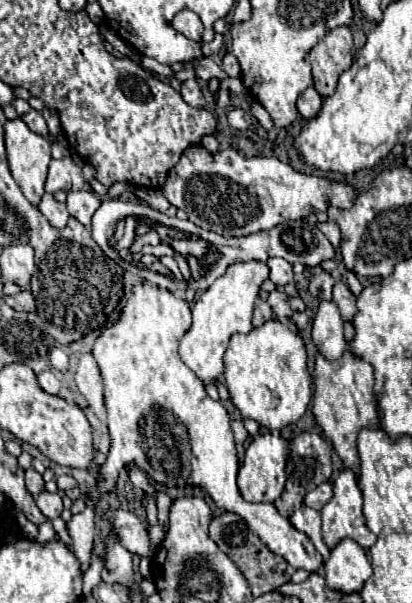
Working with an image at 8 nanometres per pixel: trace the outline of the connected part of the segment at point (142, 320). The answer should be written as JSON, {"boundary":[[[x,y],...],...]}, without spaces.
{"boundary":[[[143,282],[133,286],[133,294],[119,312],[119,318],[105,326],[95,340],[93,356],[103,376],[111,443],[106,462],[95,476],[95,486],[87,492],[93,504],[67,522],[83,570],[89,568],[93,550],[97,504],[103,496],[115,493],[120,472],[126,464],[135,462],[155,482],[167,486],[201,486],[219,508],[239,514],[273,554],[285,558],[297,570],[317,572],[323,566],[323,556],[303,532],[295,530],[273,504],[251,504],[241,498],[235,482],[239,460],[227,410],[221,402],[207,396],[203,382],[195,378],[195,372],[177,354],[179,340],[189,326],[191,310],[183,298]]]}

